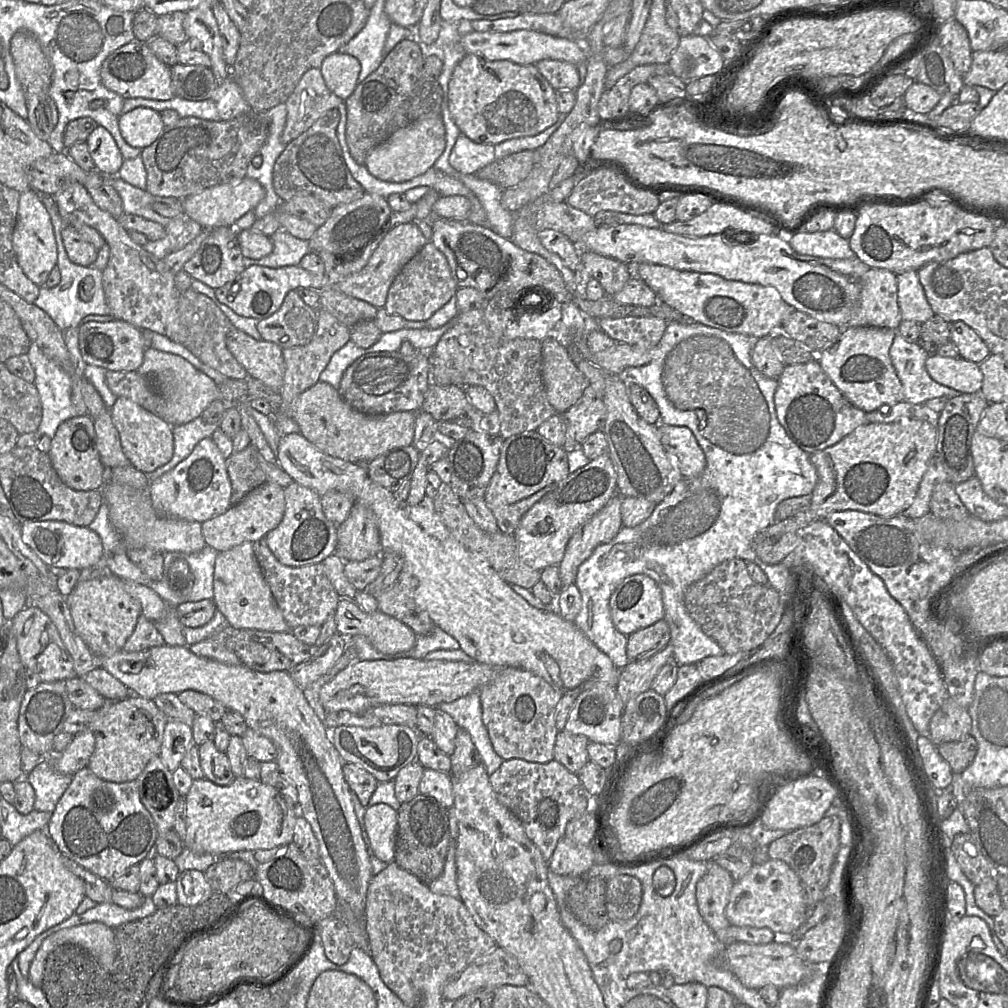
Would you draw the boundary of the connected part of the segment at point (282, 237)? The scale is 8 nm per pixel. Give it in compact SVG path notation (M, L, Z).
M280 229L270 236L273 251L261 259L245 259L245 266L259 265L270 268L297 266L301 259L310 253L309 242L295 238Z

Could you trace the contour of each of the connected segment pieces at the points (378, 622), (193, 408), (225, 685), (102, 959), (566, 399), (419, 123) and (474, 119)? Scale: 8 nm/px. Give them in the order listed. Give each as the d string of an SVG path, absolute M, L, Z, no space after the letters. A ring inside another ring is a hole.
M340 599L334 617L339 634L364 636L388 656L406 653L415 645L416 634L407 625L379 610L365 613L354 600Z
M149 347L137 370L143 376L154 377L162 385L162 419L172 427L186 424L202 415L215 400L220 399L218 385L184 358Z
M166 644L139 652L126 652L121 649L109 657L97 660L98 666L123 683L131 695L153 700L160 694L179 694L186 690L197 691L220 702L227 710L239 713L249 729L273 741L278 751L275 761L298 791L298 814L303 816L312 827L319 843L320 858L333 882L337 899L346 902L356 915L365 915L367 891L373 875L353 807L351 790L343 775L343 760L332 743L330 731L308 704L303 694L303 688L292 680L288 672L257 672L241 663L229 665L197 656L187 646Z
M91 922L59 930L42 942L31 962L29 980L35 987L40 988L42 985L45 961L49 953L65 943L85 949L104 969L111 969L118 955L114 929L101 922Z
M554 335L542 342L542 379L547 399L556 414L563 414L583 395L587 381L568 349Z
M425 115L395 132L388 140L374 148L364 166L377 179L400 183L411 180L434 167L446 146L446 131L441 115Z
M466 53L448 84L448 108L461 134L475 143L497 145L537 135L555 124L560 115L555 91L534 64L487 60Z

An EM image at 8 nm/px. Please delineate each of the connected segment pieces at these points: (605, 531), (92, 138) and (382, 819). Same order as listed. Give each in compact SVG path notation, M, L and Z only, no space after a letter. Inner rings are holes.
M616 493L610 501L570 538L559 567L561 590L575 583L578 567L594 549L610 542L623 527L621 504L625 497Z
M98 125L89 134L86 144L96 170L105 176L118 176L124 158L111 133Z
M387 804L368 807L364 826L374 855L383 862L393 862L396 845L398 812Z

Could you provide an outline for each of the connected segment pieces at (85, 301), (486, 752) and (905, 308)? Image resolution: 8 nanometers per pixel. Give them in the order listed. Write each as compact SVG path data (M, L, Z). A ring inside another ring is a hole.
M42 195L42 200L50 213L54 226L58 252L56 266L60 270L61 281L54 288L41 286L38 298L34 302L35 305L45 311L62 331L75 326L88 315L110 315L111 311L106 302L102 285L102 271L93 267L80 266L70 261L61 238L61 231L67 227L67 224L61 217L53 196Z
M475 690L449 703L435 707L450 715L459 728L465 729L477 748L487 774L493 774L504 762L494 750L488 731L482 721L480 690Z
M908 270L897 275L897 283L898 305L903 320L922 324L935 315L926 299L917 270Z

